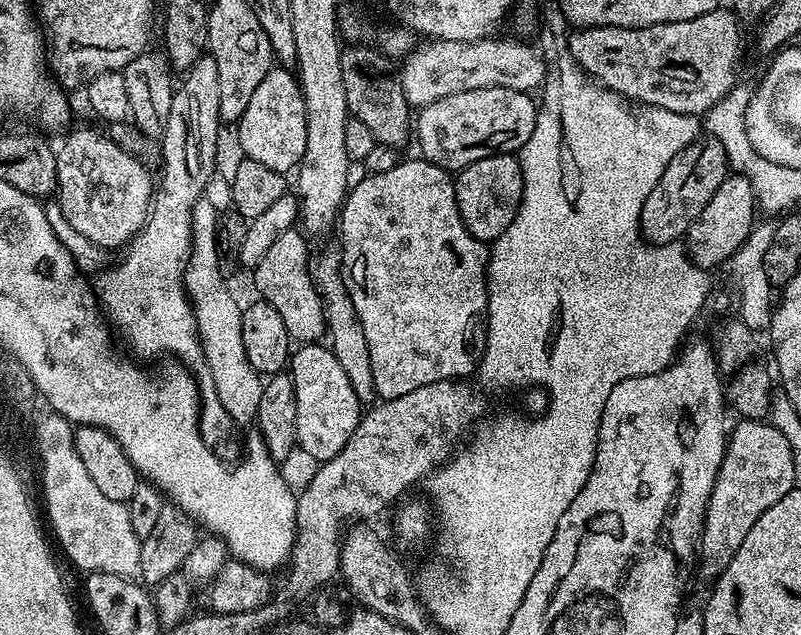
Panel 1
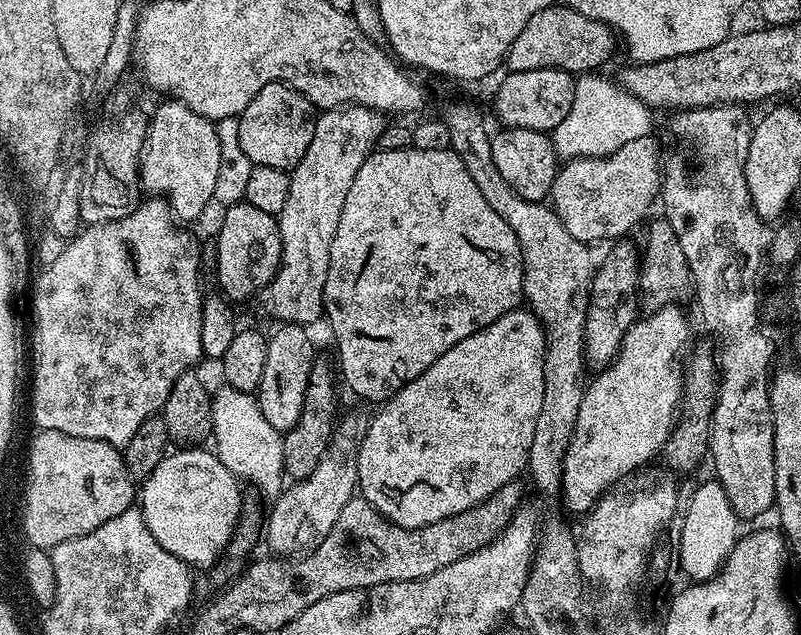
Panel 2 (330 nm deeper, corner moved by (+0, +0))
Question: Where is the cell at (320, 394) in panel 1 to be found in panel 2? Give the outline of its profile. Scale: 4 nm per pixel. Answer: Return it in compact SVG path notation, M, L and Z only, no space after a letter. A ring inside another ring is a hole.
M281 323L279 327L276 333L268 336L266 370L262 370L258 399L262 414L266 414L266 422L270 422L270 426L283 434L295 426L299 414L302 413L302 402L314 353L312 354L312 340L308 337L309 329L305 325Z

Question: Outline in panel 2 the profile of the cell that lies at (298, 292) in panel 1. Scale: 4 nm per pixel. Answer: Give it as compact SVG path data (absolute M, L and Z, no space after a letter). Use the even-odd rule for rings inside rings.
M243 202L223 209L224 221L216 232L216 280L229 301L248 300L265 291L280 269L282 242L280 221L275 216Z

